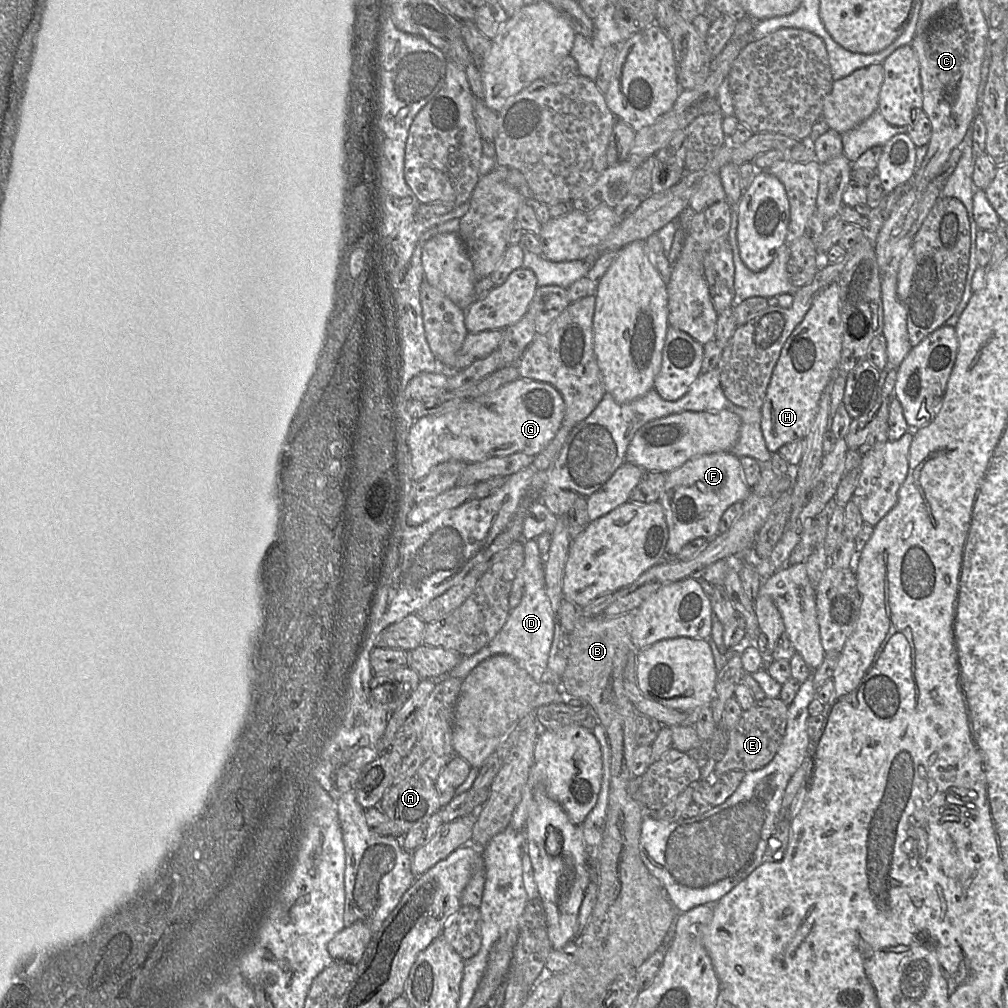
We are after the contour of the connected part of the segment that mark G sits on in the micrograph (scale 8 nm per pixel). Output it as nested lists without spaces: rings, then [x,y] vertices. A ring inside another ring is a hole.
[[[517,378],[451,412],[414,420],[408,435],[413,481],[423,479],[434,466],[449,460],[474,463],[518,452],[535,457],[554,439],[564,415],[563,397],[554,386]]]

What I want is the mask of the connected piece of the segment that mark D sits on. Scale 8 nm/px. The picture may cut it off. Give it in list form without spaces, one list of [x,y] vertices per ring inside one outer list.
[[[529,540],[529,543],[527,543],[525,565],[523,568],[525,569],[525,586],[524,586],[524,593],[523,593],[522,600],[521,600],[520,604],[515,609],[510,611],[509,617],[508,617],[505,625],[497,633],[497,635],[489,643],[487,643],[483,648],[481,648],[478,652],[476,652],[472,655],[469,655],[469,656],[463,656],[461,658],[461,661],[458,663],[458,665],[456,667],[454,667],[450,672],[445,673],[445,674],[440,675],[440,676],[435,677],[435,678],[423,678],[423,679],[432,680],[434,682],[434,684],[445,681],[446,679],[448,679],[450,677],[464,679],[480,662],[484,661],[485,659],[490,658],[494,655],[508,655],[508,656],[513,657],[516,660],[516,662],[518,663],[518,665],[521,668],[525,669],[529,673],[529,675],[533,677],[533,679],[535,681],[541,682],[541,678],[542,678],[543,673],[548,669],[548,657],[549,657],[549,652],[551,649],[551,645],[552,645],[552,641],[553,641],[553,634],[554,634],[554,614],[555,613],[552,610],[550,600],[549,600],[547,593],[546,593],[546,590],[545,590],[544,557],[541,555],[540,551],[538,549],[538,545],[535,542],[535,540]]]

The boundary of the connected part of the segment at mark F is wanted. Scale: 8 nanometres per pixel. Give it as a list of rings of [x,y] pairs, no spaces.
[[[731,452],[702,455],[669,472],[659,498],[668,526],[666,550],[669,556],[676,557],[684,545],[696,538],[713,540],[720,533],[720,519],[725,510],[735,503],[742,503],[750,493],[751,488],[745,483],[740,460]]]

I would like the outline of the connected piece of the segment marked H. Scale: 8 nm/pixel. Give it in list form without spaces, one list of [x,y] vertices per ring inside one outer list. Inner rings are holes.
[[[831,283],[813,301],[803,321],[785,342],[773,370],[761,411],[761,430],[767,449],[771,452],[785,444],[803,441],[809,434],[818,413],[820,399],[840,362],[842,349],[842,321],[839,312],[840,298],[837,283]]]

